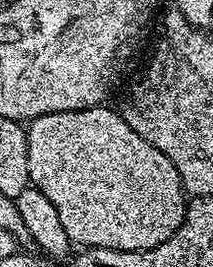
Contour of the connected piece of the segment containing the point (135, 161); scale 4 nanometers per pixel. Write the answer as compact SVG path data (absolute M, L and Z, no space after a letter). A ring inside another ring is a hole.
M97 105L91 109L81 109L80 111L49 113L48 115L40 115L29 122L26 138L28 139L30 185L35 189L44 191L44 195L48 195L52 207L56 207L56 212L60 214L60 223L64 227L64 231L68 231L68 239L75 246L92 249L119 249L120 251L151 249L167 241L180 227L180 223L186 214L188 194L182 188L182 180L176 171L176 167L172 167L172 159L168 159L168 155L164 155L164 151L156 151L156 147L152 147L152 143L148 143L148 139L140 139L140 135L136 135L136 131L132 131L132 127L128 127L128 123L117 108L106 108Z

